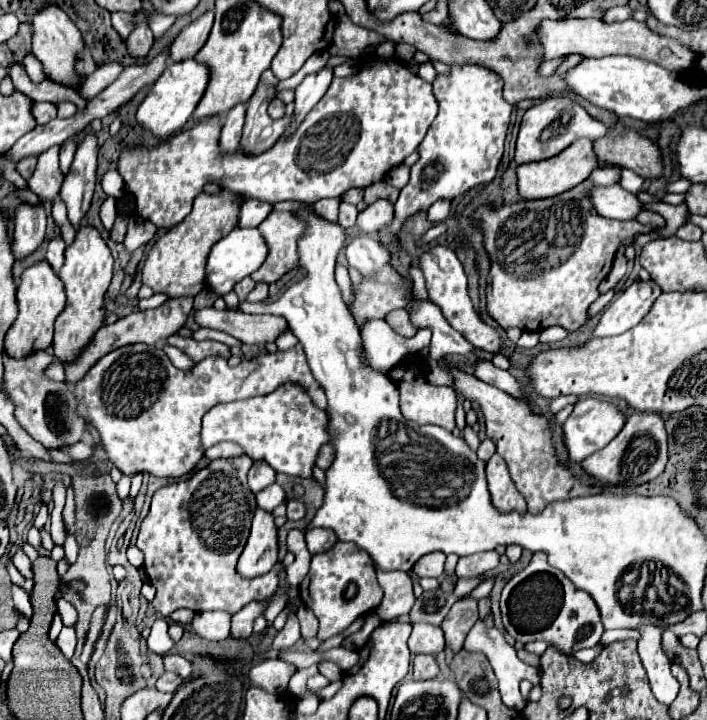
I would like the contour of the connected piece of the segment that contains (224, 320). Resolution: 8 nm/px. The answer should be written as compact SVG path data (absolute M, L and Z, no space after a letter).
M203 308L197 310L193 320L201 328L213 328L213 330L223 330L243 344L259 344L263 346L265 342L275 342L277 334L287 328L287 322L277 316L269 314L243 314L243 312L233 312L233 310L215 310L215 308Z

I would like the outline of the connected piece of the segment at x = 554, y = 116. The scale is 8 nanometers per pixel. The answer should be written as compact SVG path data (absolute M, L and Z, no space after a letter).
M569 96L549 98L549 100L543 100L525 112L521 128L519 128L519 136L517 136L515 162L529 164L529 162L547 160L551 156L557 156L559 152L563 152L577 138L587 136L591 140L597 140L605 132L607 132L607 126L601 124L599 120L593 120L587 114L587 110L579 102L575 102L573 98L569 98Z

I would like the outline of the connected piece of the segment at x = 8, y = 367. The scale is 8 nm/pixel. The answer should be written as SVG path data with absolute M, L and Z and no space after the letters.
M43 350L43 354L31 354L23 362L11 362L5 358L5 390L7 396L15 402L15 418L27 430L31 438L41 442L47 450L59 450L71 444L81 442L85 432L85 420L77 414L77 400L67 384L59 384L45 376L45 370L53 362L53 354Z

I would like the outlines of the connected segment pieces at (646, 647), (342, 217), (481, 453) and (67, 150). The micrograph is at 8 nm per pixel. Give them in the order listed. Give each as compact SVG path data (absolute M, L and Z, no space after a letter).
M637 626L635 630L641 634L637 652L649 676L651 692L659 702L671 704L679 692L679 682L671 674L671 658L667 658L661 646L663 630L659 626Z
M341 202L341 206L339 206L339 224L345 230L351 230L355 226L355 220L357 220L357 208L353 204Z
M485 439L479 445L477 455L484 461L488 461L491 456L496 452L496 445L491 439Z
M77 136L71 138L71 142L65 142L61 146L61 170L63 170L63 176L69 174L69 168L71 168L71 162L73 162L73 154L75 154L75 146L77 146Z

